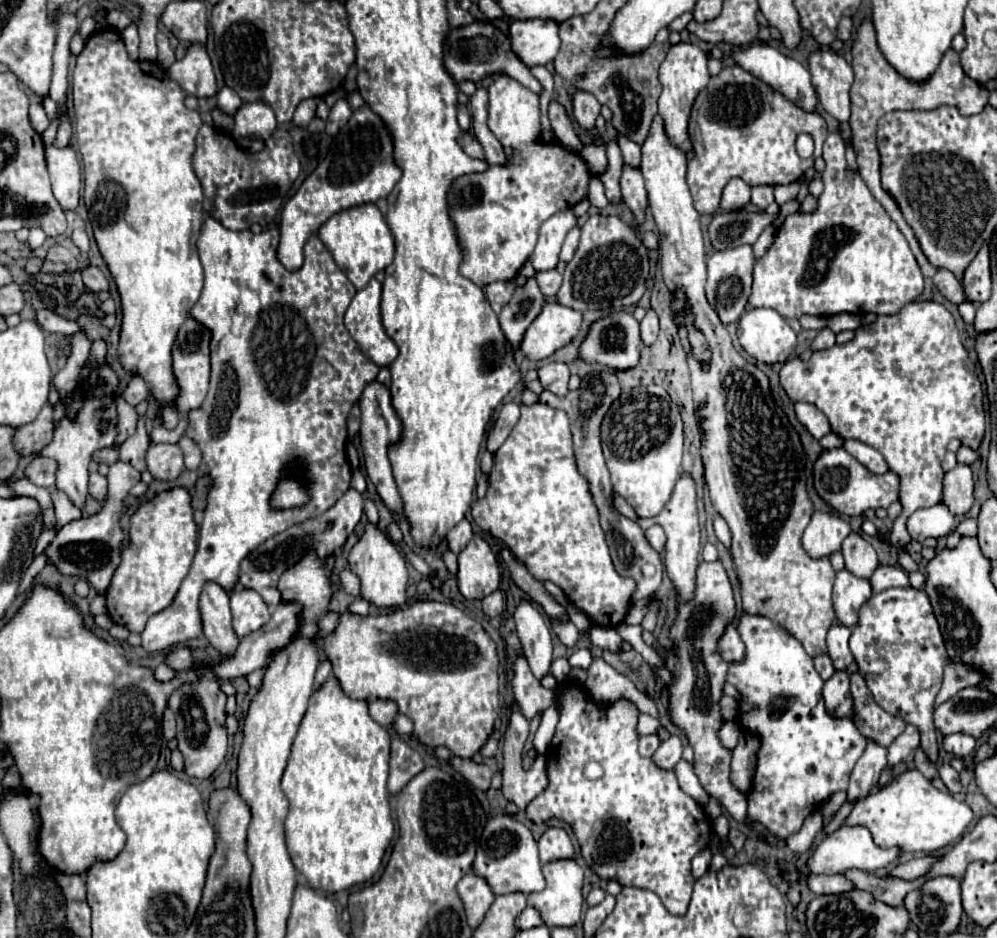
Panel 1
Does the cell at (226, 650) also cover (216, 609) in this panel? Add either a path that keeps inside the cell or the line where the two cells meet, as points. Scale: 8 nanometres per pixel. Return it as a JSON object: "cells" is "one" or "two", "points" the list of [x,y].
{"cells":"one","points":[[218,630]]}

